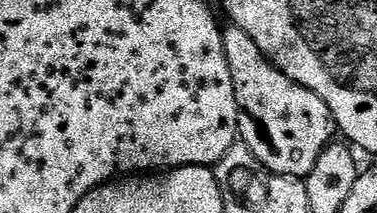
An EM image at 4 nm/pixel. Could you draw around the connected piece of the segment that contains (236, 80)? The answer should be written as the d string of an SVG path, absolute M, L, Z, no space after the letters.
M233 26L227 27L222 34L228 66L232 70L232 86L236 90L238 107L238 135L241 143L247 144L256 154L256 158L265 168L281 176L304 178L316 166L316 158L335 139L336 125L334 115L328 106L312 90L292 82L280 69L267 60L266 55L244 34L244 30Z

